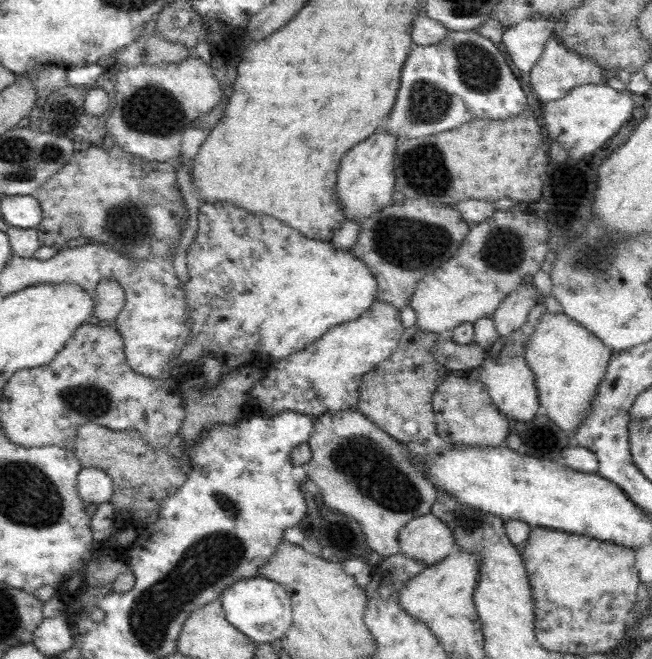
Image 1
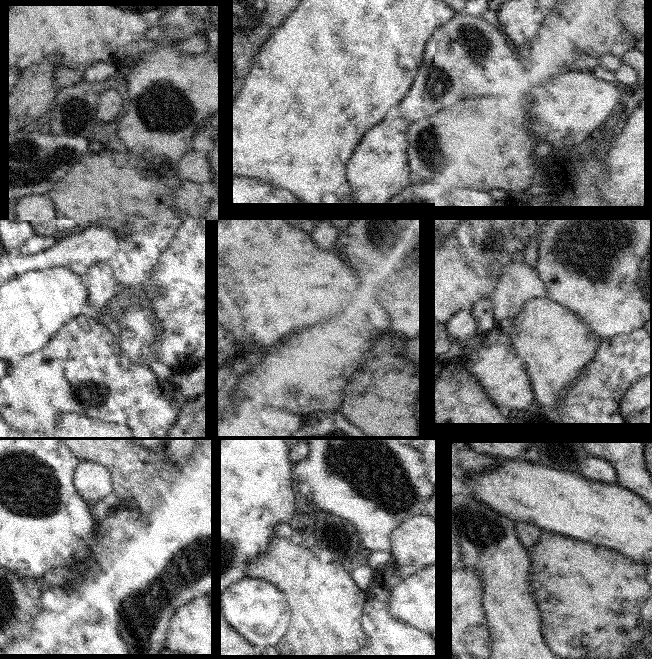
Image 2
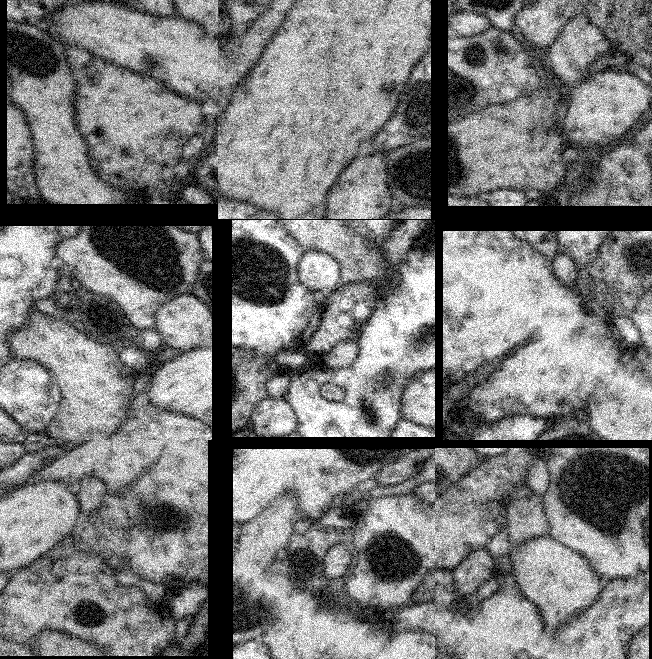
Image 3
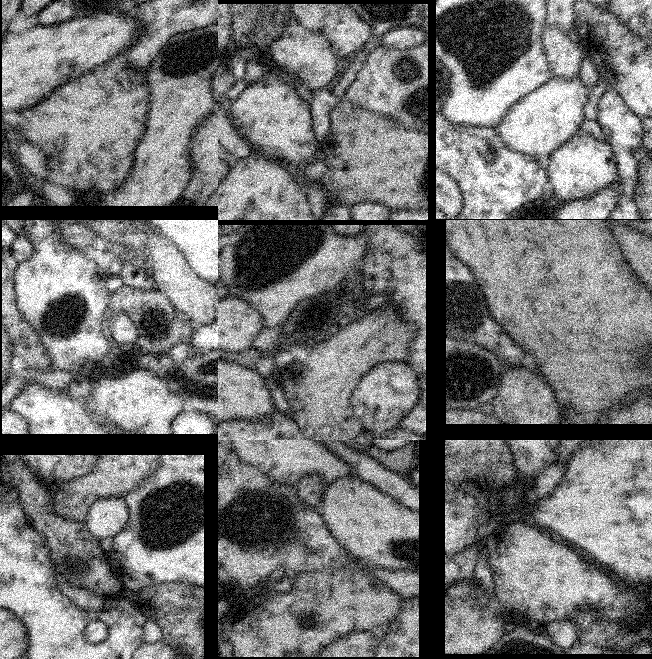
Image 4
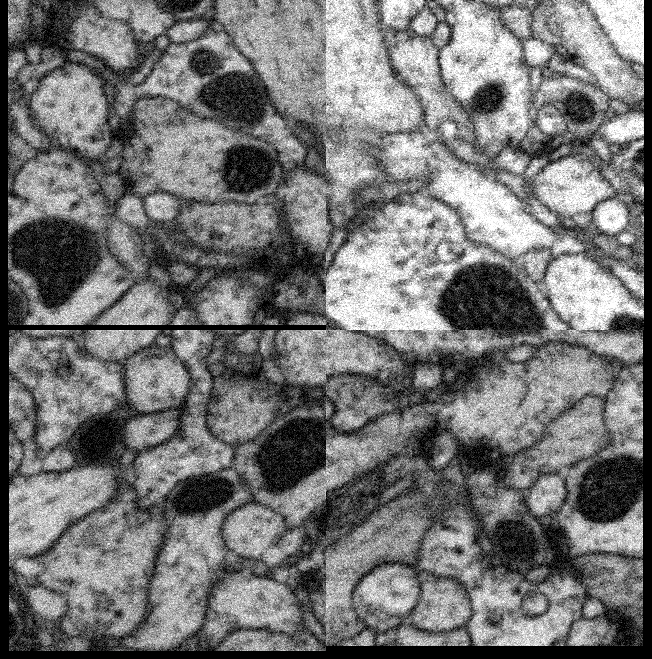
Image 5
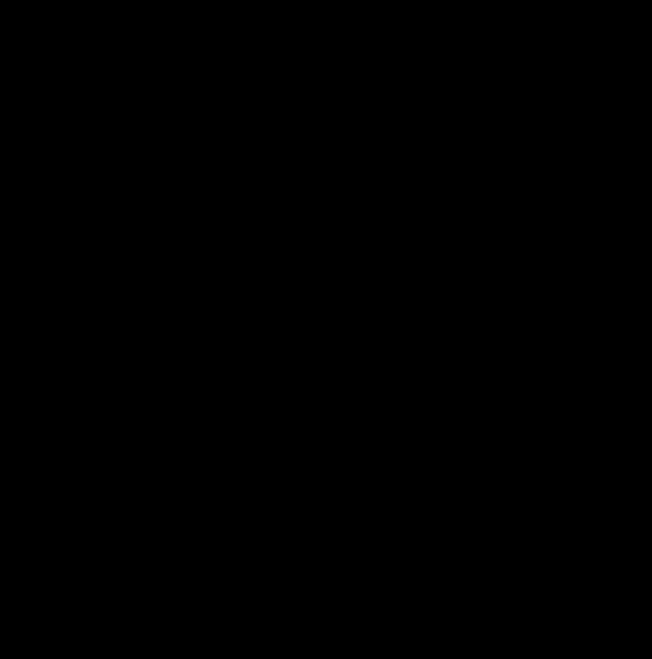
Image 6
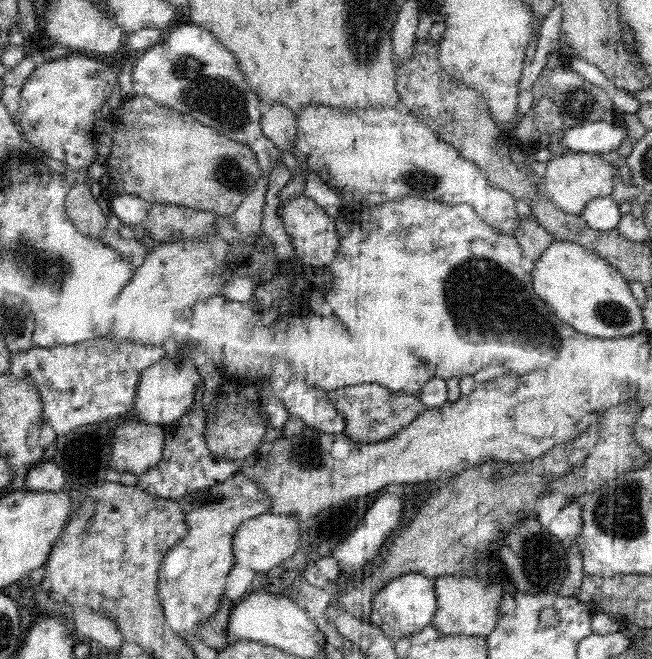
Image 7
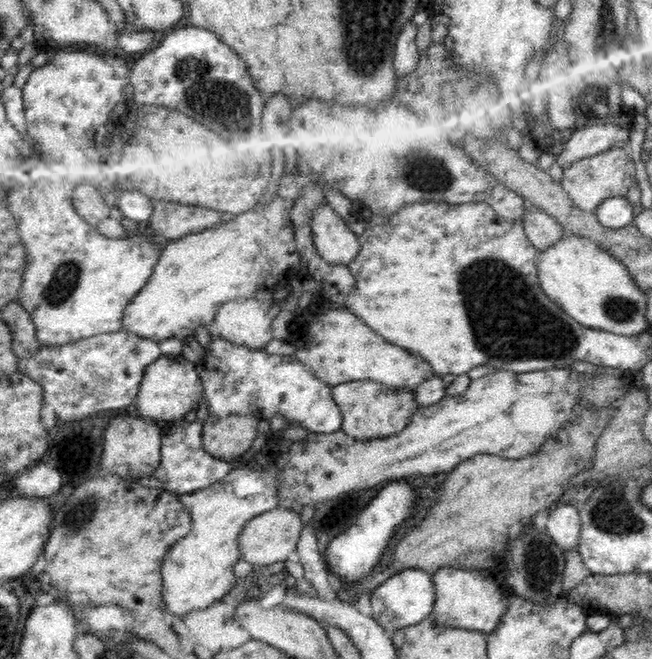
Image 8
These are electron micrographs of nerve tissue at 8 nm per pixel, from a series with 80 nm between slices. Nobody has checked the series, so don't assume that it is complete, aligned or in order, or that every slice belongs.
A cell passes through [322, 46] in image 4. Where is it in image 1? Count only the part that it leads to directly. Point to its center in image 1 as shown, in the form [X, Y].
[557, 70]

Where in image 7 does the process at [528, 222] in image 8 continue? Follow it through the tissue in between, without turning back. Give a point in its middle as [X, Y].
[534, 240]

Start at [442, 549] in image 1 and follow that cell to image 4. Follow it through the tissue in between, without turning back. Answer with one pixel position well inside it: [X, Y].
[233, 325]

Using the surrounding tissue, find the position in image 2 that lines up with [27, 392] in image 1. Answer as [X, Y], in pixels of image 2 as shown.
[19, 384]

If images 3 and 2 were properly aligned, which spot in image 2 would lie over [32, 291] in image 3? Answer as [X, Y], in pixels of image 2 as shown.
[262, 510]

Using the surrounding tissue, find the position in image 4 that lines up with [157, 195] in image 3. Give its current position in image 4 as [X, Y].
[59, 200]

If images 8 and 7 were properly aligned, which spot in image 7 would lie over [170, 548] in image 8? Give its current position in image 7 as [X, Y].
[171, 550]

